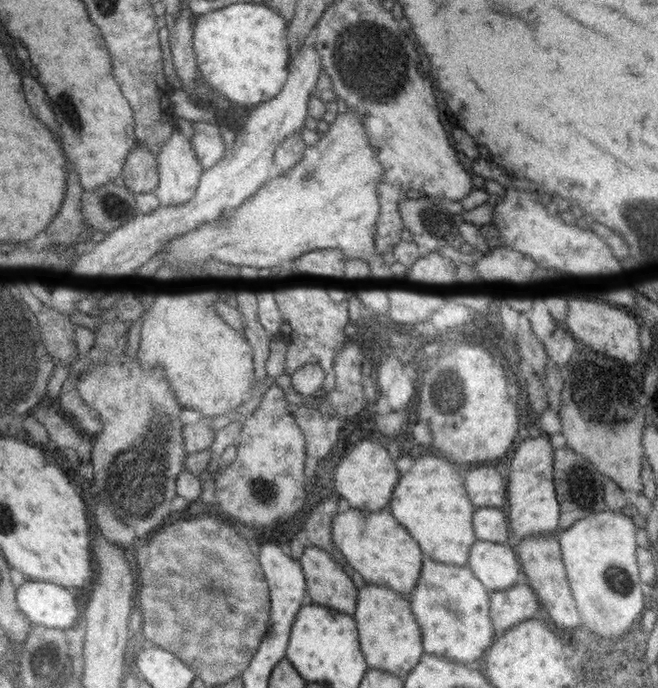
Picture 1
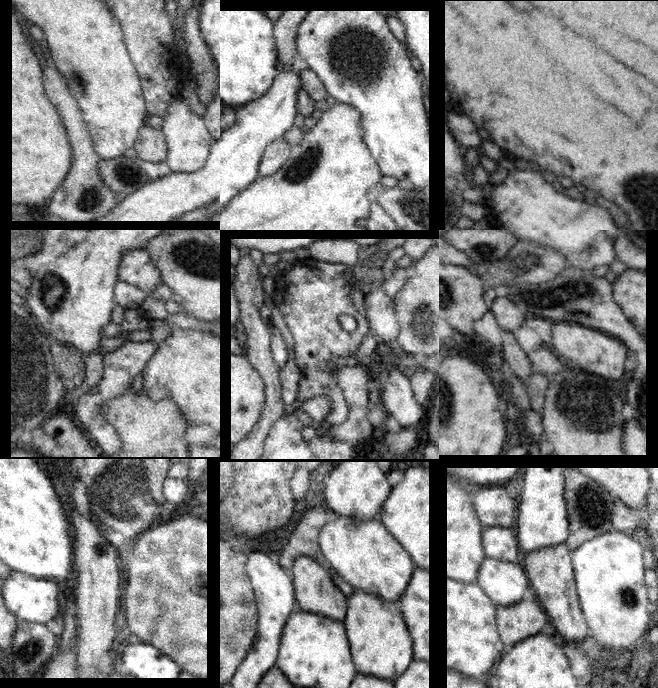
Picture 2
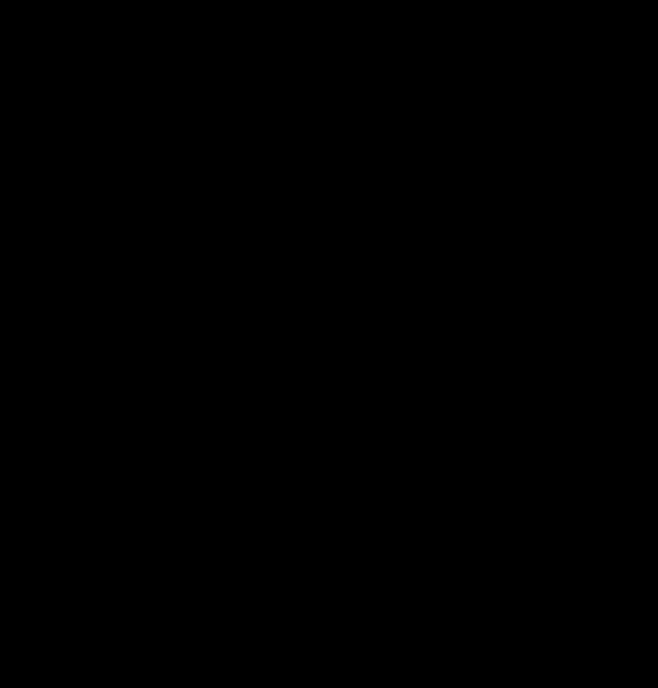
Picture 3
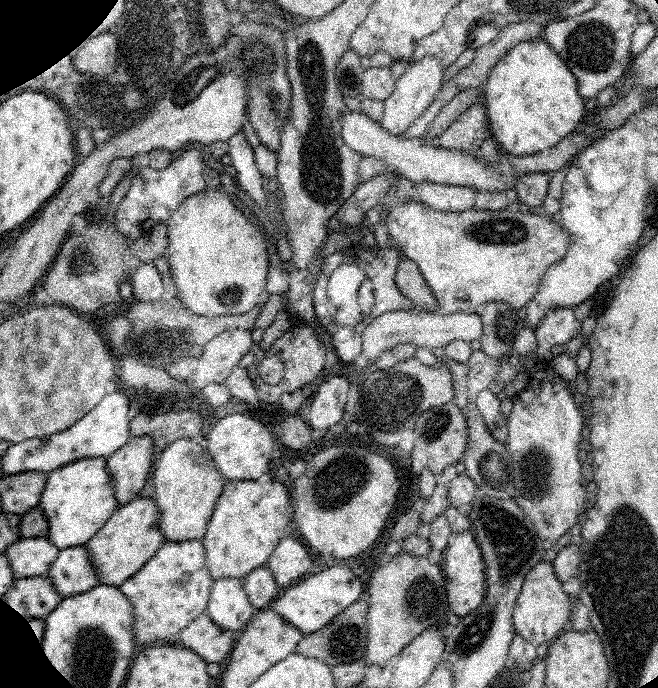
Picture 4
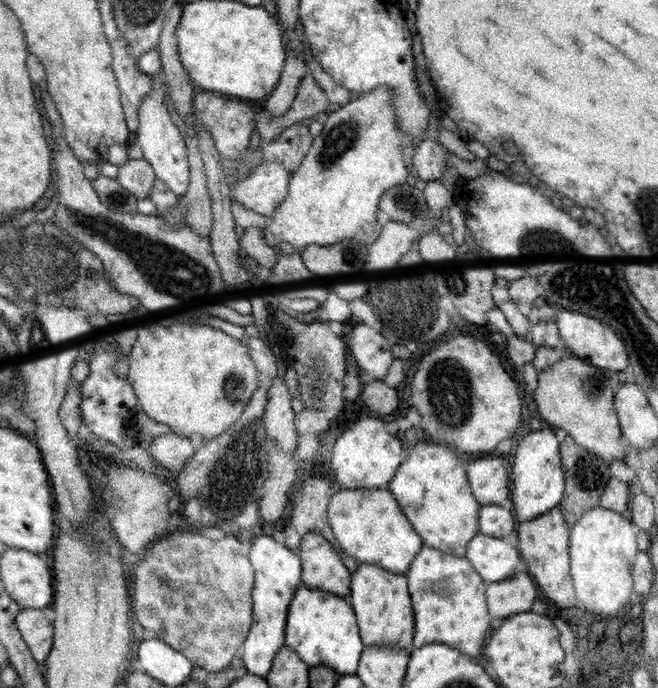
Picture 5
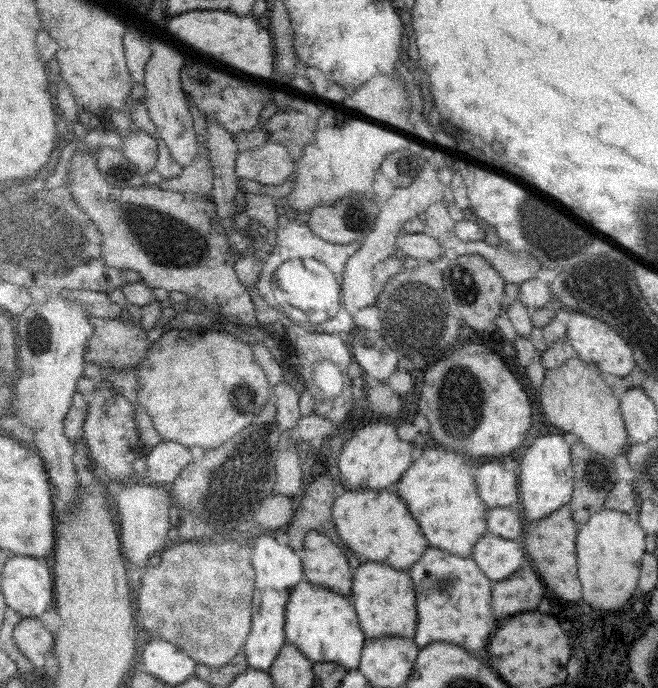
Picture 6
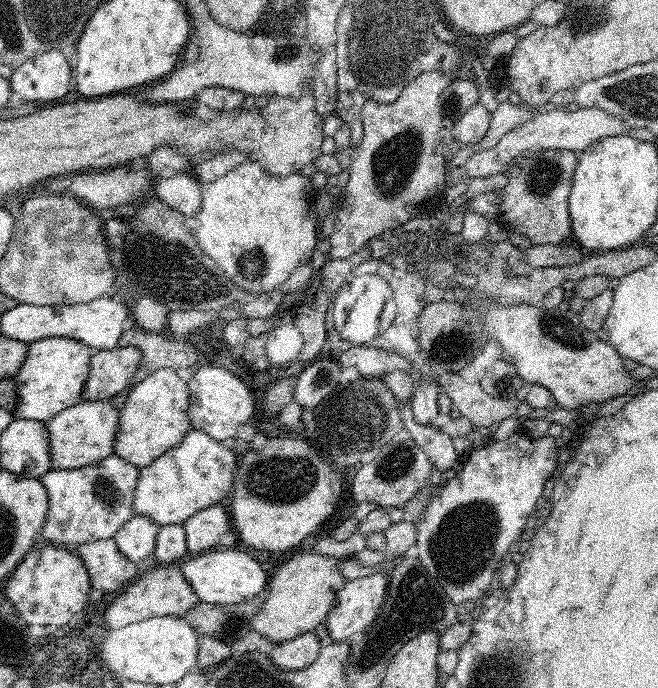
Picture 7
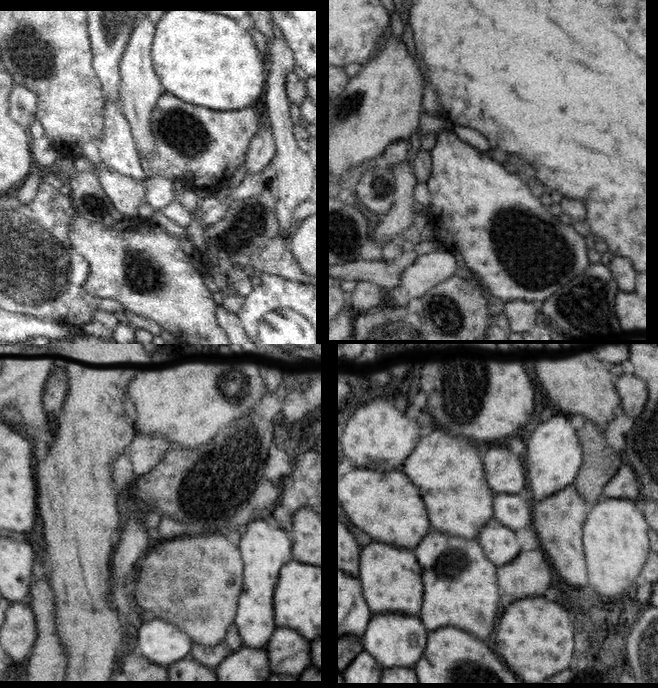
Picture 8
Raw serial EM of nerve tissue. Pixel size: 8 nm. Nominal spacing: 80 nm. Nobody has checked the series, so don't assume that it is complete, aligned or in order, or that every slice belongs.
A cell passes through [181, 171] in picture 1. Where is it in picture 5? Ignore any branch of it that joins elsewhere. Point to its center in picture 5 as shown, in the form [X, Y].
[164, 148]

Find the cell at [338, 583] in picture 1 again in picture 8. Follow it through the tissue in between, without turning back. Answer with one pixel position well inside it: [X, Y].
[315, 542]

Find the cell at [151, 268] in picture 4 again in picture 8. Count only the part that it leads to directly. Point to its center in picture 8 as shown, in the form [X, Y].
[147, 453]

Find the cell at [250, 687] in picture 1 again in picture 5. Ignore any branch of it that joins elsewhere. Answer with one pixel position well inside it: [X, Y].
[279, 571]

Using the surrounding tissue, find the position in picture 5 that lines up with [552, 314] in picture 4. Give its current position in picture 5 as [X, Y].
[427, 157]

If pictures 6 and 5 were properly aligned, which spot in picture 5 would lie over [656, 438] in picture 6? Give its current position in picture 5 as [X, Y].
[649, 434]

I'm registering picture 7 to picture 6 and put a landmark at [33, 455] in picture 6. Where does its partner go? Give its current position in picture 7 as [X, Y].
[171, 67]

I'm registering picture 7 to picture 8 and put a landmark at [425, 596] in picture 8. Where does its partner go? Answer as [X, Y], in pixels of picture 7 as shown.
[74, 471]

